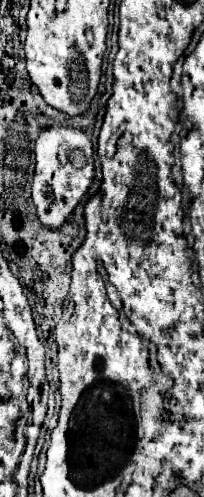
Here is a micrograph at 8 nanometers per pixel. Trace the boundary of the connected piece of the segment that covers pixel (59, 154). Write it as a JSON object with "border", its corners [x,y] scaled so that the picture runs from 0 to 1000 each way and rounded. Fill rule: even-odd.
{"border":[[[255,254],[196,266],[167,306],[176,338],[157,358],[157,406],[176,414],[176,435],[216,459],[294,463],[461,366],[461,298],[402,262]]]}

